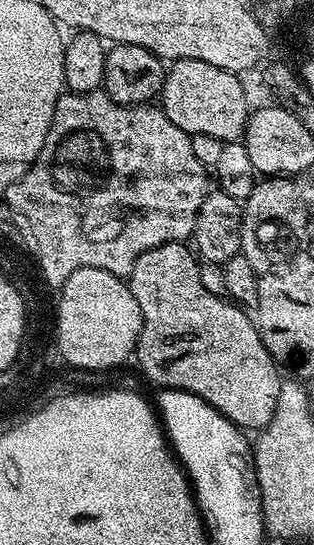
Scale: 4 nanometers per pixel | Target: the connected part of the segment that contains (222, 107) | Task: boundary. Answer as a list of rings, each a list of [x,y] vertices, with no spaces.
[[[184,59],[173,62],[166,69],[166,78],[162,80],[160,108],[180,131],[188,134],[212,135],[212,139],[220,139],[223,143],[239,140],[246,132],[246,120],[250,118],[251,107],[244,99],[244,81],[239,74],[229,73],[220,67],[212,67],[212,63],[200,63],[196,59]]]

